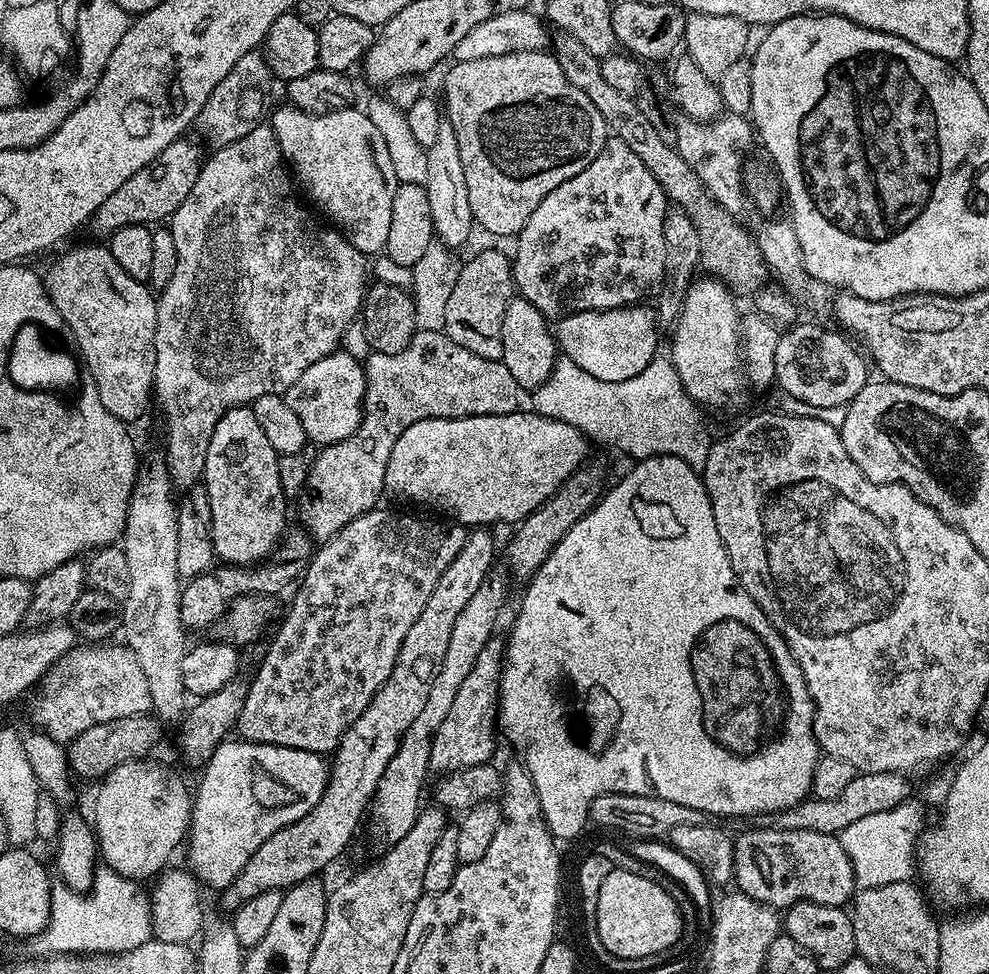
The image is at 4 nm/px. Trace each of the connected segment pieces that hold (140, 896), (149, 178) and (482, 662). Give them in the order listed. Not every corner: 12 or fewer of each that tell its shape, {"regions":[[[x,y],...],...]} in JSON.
{"regions":[[[107,866],[53,887],[42,948],[111,954],[151,939],[151,897]],[[181,138],[126,178],[90,224],[159,225],[186,202],[206,159]],[[503,639],[482,646],[430,746],[433,773],[493,759]]]}

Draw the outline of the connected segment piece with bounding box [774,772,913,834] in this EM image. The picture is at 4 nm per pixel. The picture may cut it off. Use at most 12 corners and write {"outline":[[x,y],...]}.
{"outline":[[861,772],[835,798],[806,798],[775,827],[838,834],[913,792],[902,772]]}

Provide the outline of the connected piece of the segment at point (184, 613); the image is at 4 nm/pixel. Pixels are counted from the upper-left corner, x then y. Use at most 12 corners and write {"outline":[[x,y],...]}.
{"outline":[[289,527],[255,566],[220,566],[189,579],[185,629],[206,627],[240,596],[277,594],[314,555]]}

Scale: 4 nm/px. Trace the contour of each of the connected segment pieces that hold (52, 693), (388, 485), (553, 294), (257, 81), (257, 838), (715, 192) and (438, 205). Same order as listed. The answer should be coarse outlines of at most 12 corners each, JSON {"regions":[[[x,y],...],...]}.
{"regions":[[[120,642],[71,648],[32,698],[35,727],[71,742],[152,708]],[[531,410],[423,420],[389,493],[458,524],[525,520],[589,459]],[[608,139],[515,237],[549,318],[664,283],[670,201]],[[242,54],[196,115],[199,139],[225,148],[269,111],[274,77]],[[223,740],[199,773],[187,867],[228,888],[306,818],[330,764]],[[681,115],[677,154],[722,210],[740,214],[748,116]],[[446,116],[427,148],[433,233],[459,248],[474,229],[458,138]]]}

